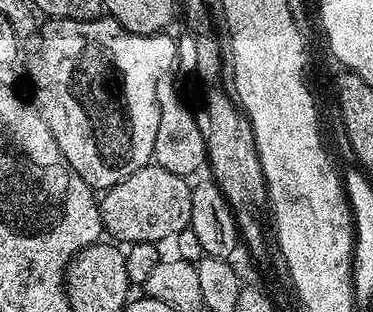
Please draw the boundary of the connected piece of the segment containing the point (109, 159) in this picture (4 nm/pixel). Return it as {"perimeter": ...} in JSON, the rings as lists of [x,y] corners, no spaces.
{"perimeter":[[[101,17],[98,19],[54,19],[49,18],[47,22],[39,28],[38,42],[40,41],[40,52],[36,55],[36,60],[32,63],[32,87],[36,90],[36,99],[34,98],[35,106],[38,108],[40,116],[46,121],[46,125],[50,129],[50,133],[54,133],[54,141],[58,141],[58,149],[62,149],[62,157],[66,157],[66,161],[76,172],[85,179],[90,186],[94,189],[107,189],[112,186],[118,185],[124,178],[130,177],[138,169],[142,169],[143,166],[151,164],[153,162],[152,150],[154,149],[154,141],[158,137],[158,121],[160,120],[160,106],[158,105],[158,93],[162,86],[162,80],[164,74],[167,73],[171,67],[175,68],[178,63],[178,43],[175,38],[171,39],[171,34],[161,33],[159,35],[139,35],[138,33],[130,33],[123,25],[117,21],[117,19],[111,17]]]}

